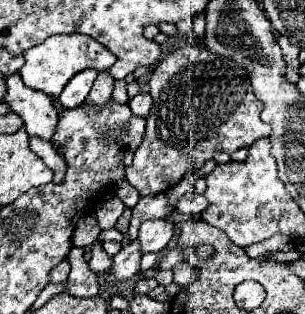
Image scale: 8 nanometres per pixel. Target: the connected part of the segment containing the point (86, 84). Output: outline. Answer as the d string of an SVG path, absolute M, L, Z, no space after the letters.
M91 68L75 74L73 80L65 86L65 90L59 94L59 102L63 104L63 108L75 108L75 106L83 104L83 100L87 98L97 74L99 72L95 72Z

